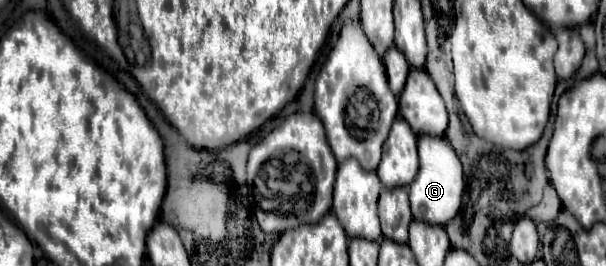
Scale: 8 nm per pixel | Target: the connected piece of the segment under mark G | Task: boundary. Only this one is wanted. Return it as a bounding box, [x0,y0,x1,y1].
[408,135,464,225]

